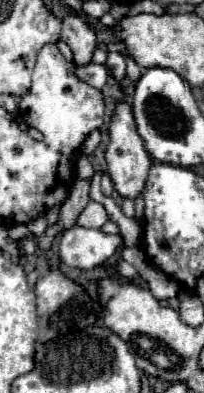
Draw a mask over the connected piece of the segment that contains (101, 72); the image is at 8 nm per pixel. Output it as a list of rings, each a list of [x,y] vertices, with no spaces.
[[[90,63],[86,67],[76,67],[76,75],[82,81],[86,81],[88,85],[92,85],[96,89],[102,89],[106,85],[106,79],[108,79],[108,67],[106,67],[106,63],[104,65]]]

